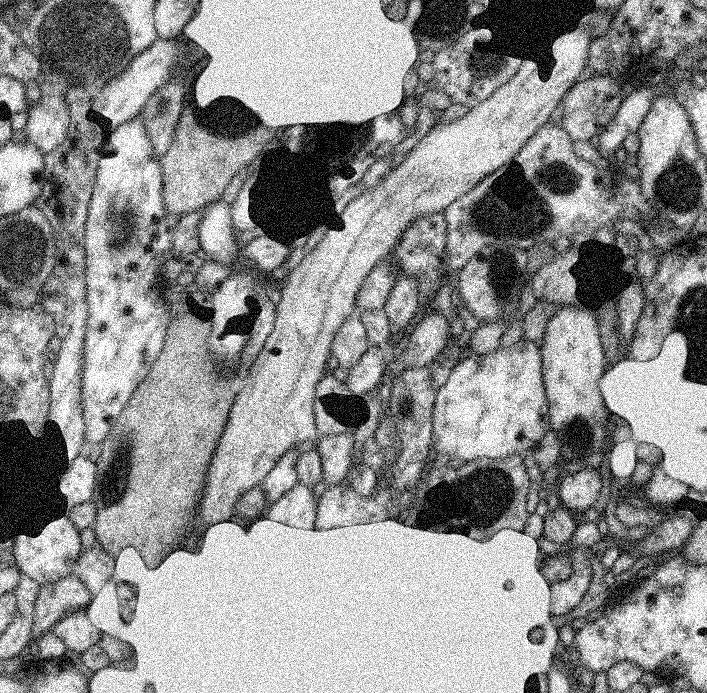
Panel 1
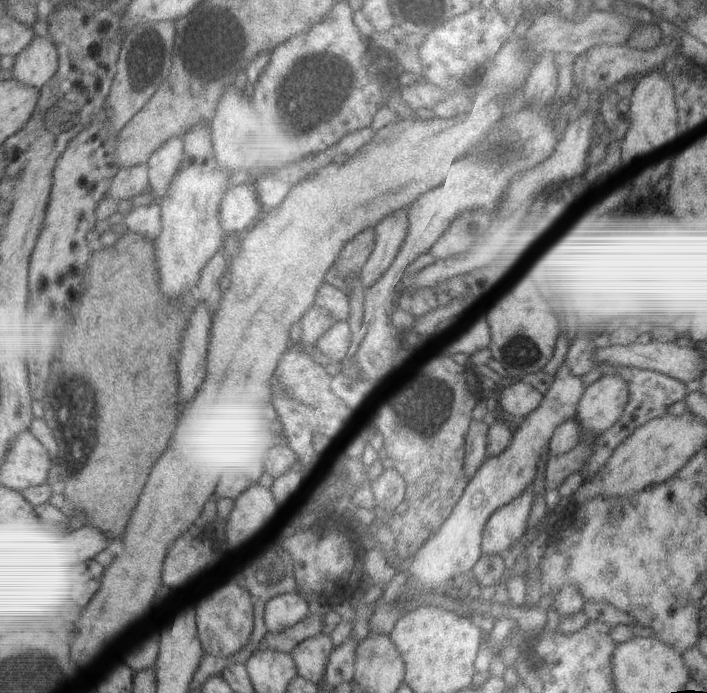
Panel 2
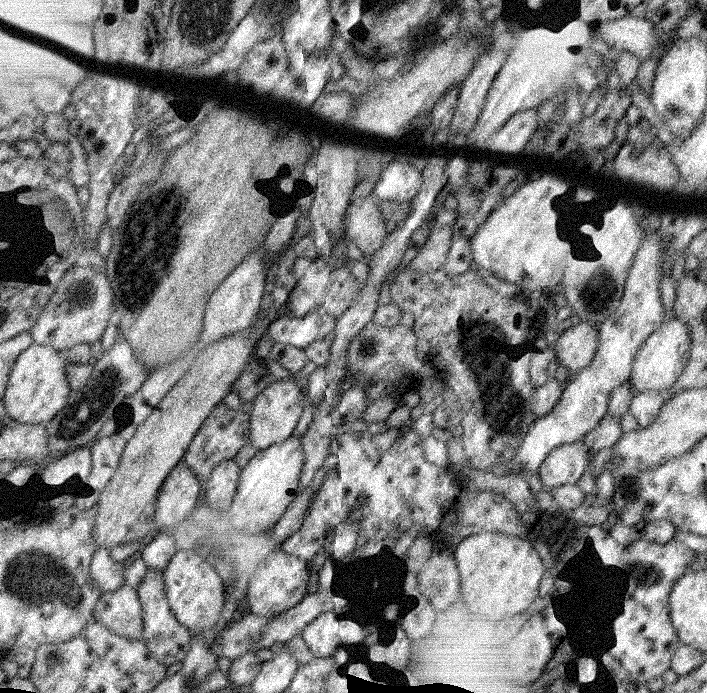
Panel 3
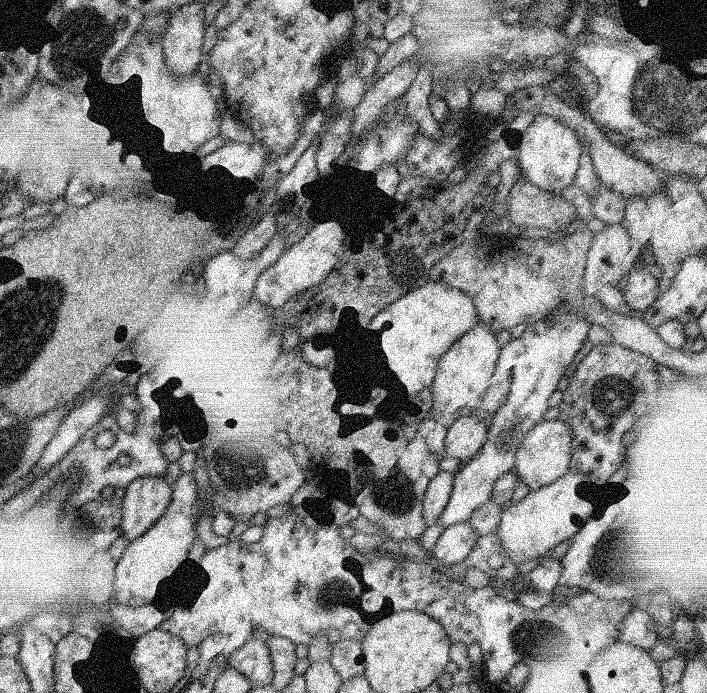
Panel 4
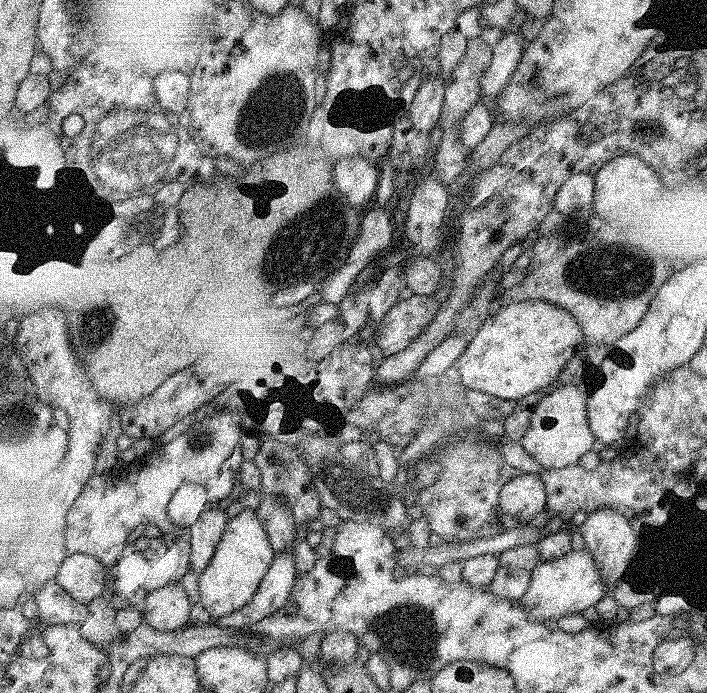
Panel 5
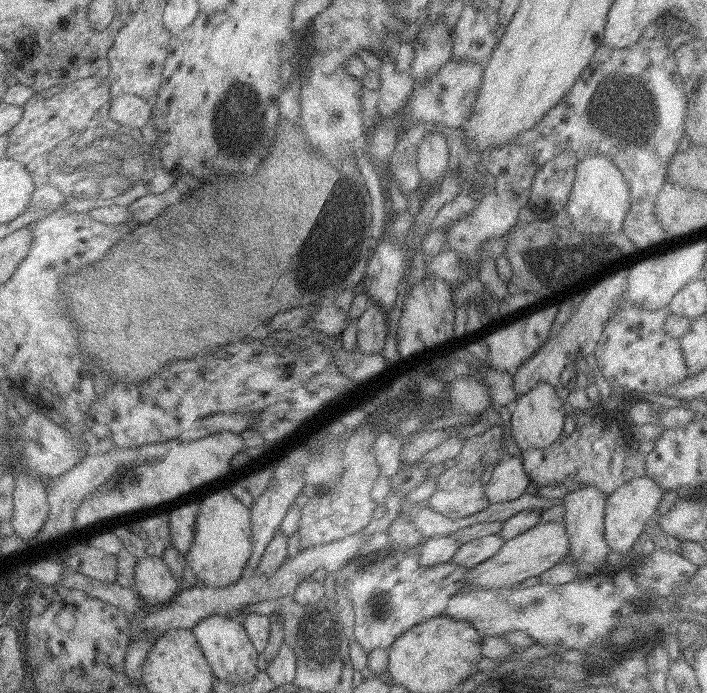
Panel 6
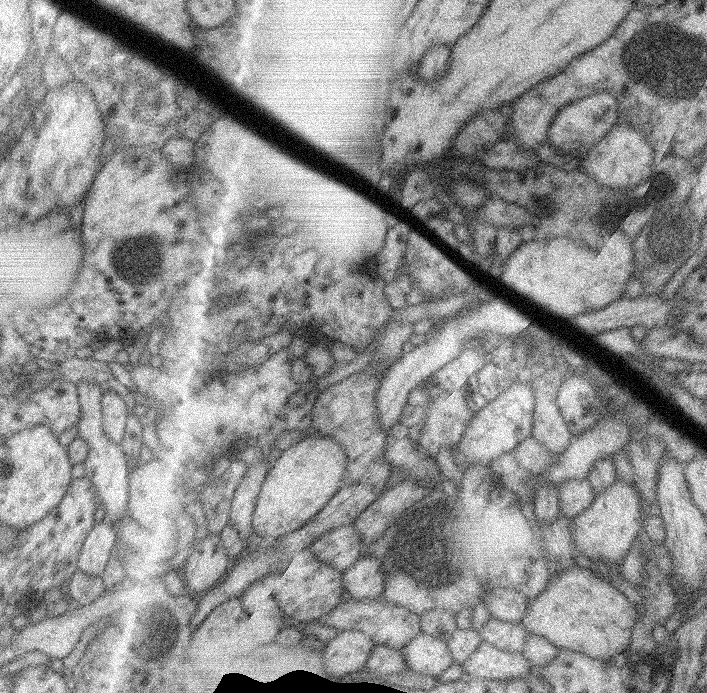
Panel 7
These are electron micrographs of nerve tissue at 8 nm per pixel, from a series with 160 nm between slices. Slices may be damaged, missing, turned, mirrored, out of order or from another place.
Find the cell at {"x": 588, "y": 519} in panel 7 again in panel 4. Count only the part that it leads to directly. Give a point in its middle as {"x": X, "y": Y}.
{"x": 529, "y": 529}

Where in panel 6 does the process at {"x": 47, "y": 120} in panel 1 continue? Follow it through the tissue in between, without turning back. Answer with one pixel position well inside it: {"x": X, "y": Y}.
{"x": 5, "y": 117}

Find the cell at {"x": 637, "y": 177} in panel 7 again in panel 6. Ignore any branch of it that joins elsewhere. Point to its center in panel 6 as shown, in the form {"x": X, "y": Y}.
{"x": 599, "y": 200}

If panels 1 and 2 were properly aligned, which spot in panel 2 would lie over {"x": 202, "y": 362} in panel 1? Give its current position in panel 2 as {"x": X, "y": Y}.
{"x": 141, "y": 340}

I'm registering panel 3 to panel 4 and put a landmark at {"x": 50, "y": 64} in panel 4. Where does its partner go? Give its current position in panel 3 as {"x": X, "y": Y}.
{"x": 178, "y": 22}

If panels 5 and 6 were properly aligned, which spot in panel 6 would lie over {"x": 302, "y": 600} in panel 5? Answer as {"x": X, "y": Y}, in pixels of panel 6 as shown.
{"x": 282, "y": 571}

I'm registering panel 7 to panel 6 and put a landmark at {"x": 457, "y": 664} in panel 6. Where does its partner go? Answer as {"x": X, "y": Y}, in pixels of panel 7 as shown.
{"x": 611, "y": 625}

